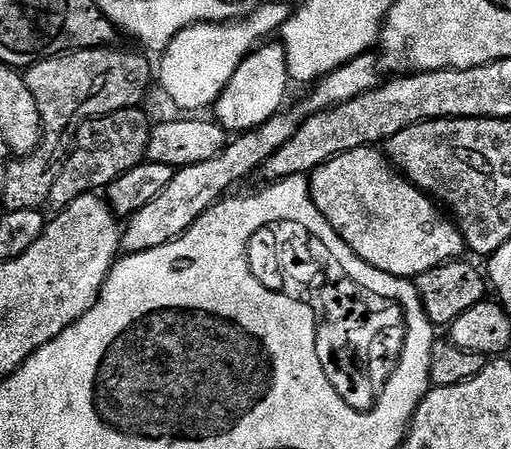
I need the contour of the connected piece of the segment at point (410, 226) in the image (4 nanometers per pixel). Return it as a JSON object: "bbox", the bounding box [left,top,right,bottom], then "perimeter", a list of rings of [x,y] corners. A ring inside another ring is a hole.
{"bbox":[308,146,466,280],"perimeter":[[[365,146],[352,152],[344,152],[313,171],[308,181],[310,195],[316,208],[320,208],[328,224],[332,224],[332,228],[344,239],[348,248],[352,248],[356,256],[388,272],[393,278],[414,280],[418,275],[440,264],[463,257],[466,242],[462,239],[462,233],[458,231],[457,225],[417,186],[412,185],[406,177],[395,170],[381,149]]]}

